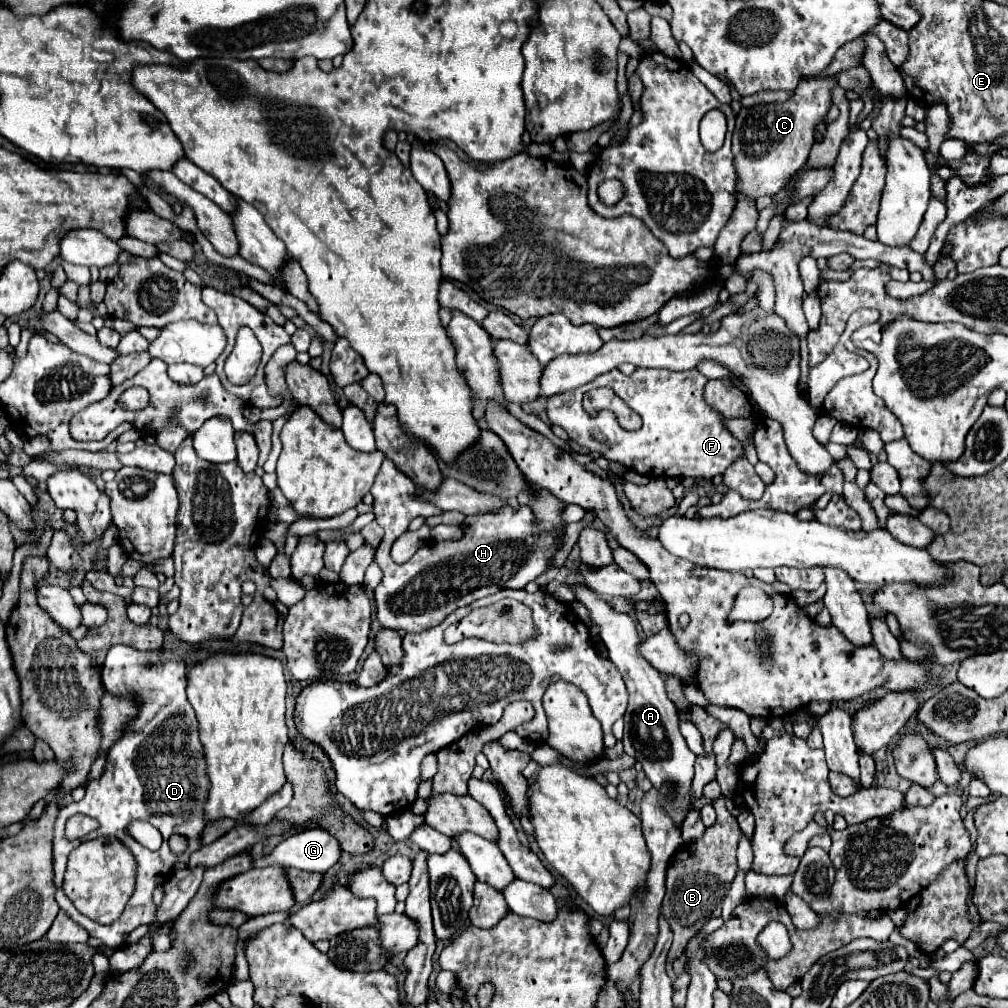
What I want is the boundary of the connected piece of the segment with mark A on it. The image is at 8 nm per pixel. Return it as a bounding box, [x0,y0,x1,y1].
[566,573,696,823]

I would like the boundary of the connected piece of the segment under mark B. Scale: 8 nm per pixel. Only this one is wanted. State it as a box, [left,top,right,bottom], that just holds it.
[662,795,742,963]

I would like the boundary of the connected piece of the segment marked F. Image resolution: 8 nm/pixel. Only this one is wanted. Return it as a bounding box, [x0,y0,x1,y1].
[548,369,744,479]

